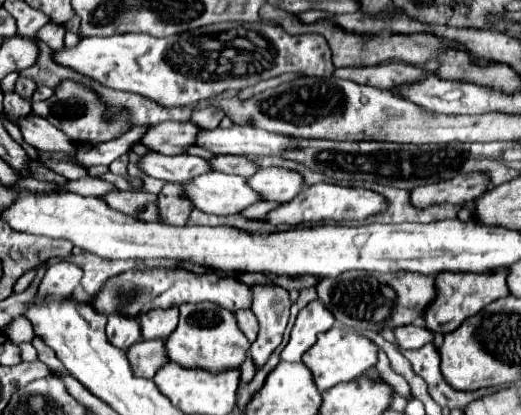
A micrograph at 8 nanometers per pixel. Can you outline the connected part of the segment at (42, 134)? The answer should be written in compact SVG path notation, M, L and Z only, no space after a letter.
M29 115L19 119L19 129L23 133L25 143L35 147L37 151L49 151L49 153L73 153L77 147L75 143L61 133L57 127L53 127L47 119L39 115Z

